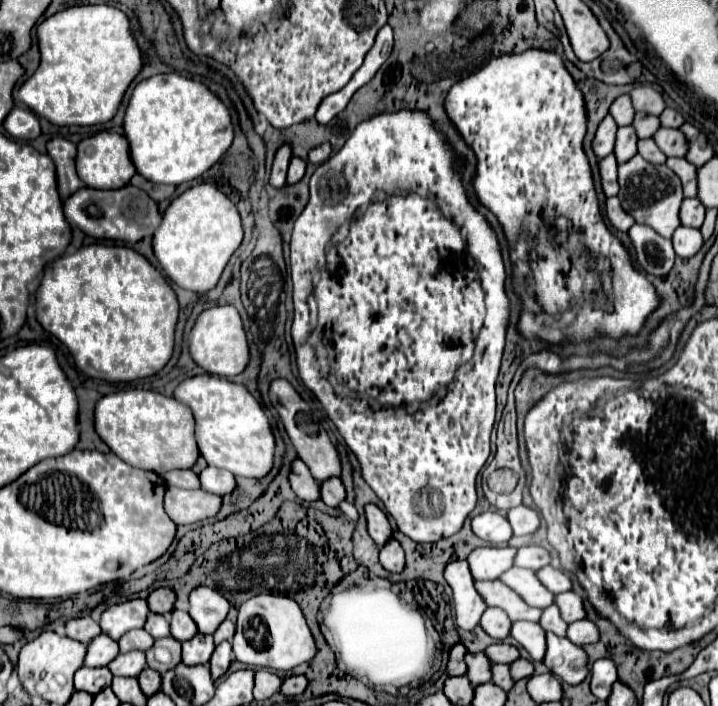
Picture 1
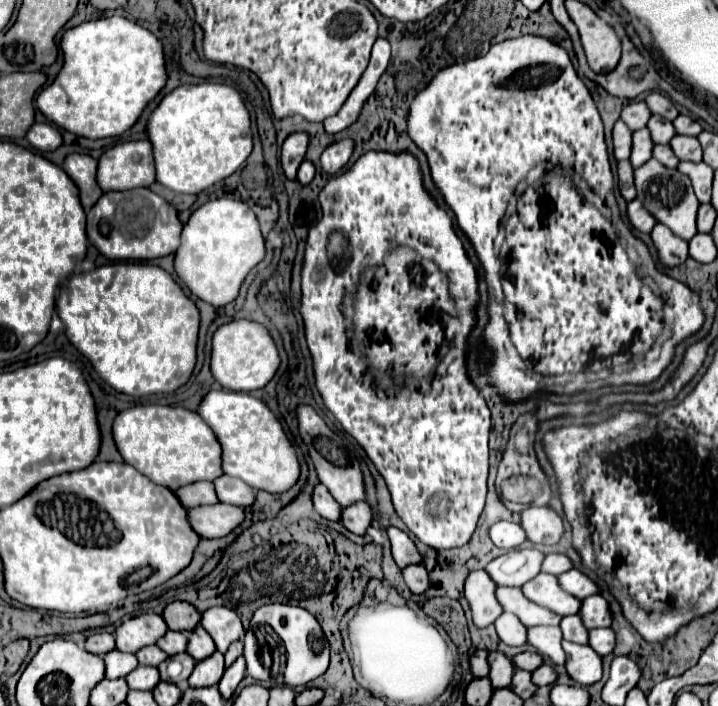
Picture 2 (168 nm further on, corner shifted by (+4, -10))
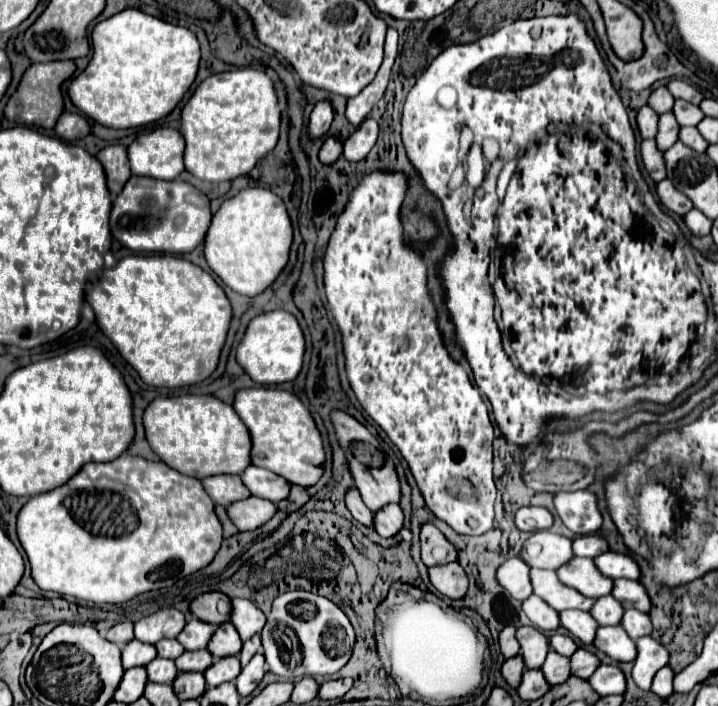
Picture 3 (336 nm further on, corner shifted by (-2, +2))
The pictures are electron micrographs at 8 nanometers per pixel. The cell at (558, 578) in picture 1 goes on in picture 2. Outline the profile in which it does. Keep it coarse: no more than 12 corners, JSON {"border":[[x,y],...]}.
{"border":[[579,570],[557,576],[559,586],[575,598],[599,592]]}

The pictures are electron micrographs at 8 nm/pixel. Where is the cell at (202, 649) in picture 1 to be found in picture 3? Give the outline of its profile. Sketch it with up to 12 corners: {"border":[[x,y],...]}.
{"border":[[237,656],[215,660],[205,672],[207,686],[237,680]]}

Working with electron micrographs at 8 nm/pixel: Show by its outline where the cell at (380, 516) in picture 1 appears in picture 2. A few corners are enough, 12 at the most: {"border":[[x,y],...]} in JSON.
{"border":[[385,528],[399,568],[419,564],[413,538],[399,528]]}

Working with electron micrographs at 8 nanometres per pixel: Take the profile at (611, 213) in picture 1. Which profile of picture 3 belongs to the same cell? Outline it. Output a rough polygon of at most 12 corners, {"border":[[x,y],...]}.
{"border":[[671,180],[657,184],[657,196],[671,214],[683,216],[693,202],[673,188]]}

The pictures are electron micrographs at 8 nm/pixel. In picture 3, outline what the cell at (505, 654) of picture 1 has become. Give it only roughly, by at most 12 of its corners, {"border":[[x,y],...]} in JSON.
{"border":[[567,634],[549,638],[553,650],[571,656],[579,644]]}

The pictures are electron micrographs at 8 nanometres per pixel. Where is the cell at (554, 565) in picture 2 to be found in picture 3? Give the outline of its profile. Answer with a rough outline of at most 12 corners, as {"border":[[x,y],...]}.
{"border":[[577,536],[575,556],[595,558],[609,550],[603,536]]}

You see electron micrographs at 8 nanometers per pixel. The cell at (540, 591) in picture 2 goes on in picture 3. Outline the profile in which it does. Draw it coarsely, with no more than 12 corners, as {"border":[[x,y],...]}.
{"border":[[573,558],[557,574],[583,596],[611,594],[613,578],[601,576],[593,558]]}

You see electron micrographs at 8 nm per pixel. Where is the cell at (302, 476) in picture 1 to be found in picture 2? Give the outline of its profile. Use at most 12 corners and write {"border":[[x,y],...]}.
{"border":[[323,484],[311,494],[313,508],[327,520],[339,520],[341,506]]}

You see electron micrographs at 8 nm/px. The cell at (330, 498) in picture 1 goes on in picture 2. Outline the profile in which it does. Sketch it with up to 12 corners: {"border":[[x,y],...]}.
{"border":[[353,502],[341,510],[341,524],[355,534],[365,534],[371,508]]}

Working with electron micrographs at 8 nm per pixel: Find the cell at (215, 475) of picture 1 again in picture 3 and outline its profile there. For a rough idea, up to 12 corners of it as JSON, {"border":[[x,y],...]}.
{"border":[[249,466],[241,480],[253,496],[287,500],[289,480]]}

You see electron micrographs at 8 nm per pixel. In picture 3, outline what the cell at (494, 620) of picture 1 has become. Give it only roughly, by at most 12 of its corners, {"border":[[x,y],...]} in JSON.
{"border":[[529,596],[523,610],[535,628],[559,628],[559,612],[539,596]]}

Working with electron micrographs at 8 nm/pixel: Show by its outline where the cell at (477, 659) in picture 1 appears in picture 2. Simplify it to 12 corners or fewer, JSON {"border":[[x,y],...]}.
{"border":[[491,652],[487,678],[505,688],[513,676],[511,658]]}

